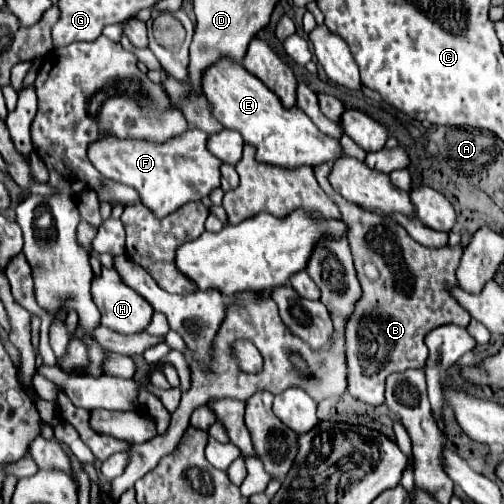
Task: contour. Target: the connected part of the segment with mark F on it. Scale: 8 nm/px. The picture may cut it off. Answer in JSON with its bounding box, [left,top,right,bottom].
[88,129,222,217]

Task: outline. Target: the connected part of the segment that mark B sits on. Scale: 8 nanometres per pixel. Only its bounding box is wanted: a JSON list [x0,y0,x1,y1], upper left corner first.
[314,165,470,407]

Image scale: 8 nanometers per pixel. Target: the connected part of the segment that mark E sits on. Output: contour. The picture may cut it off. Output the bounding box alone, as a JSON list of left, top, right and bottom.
[202,57,342,167]

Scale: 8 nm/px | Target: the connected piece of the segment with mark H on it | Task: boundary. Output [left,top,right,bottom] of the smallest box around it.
[92,267,152,335]

